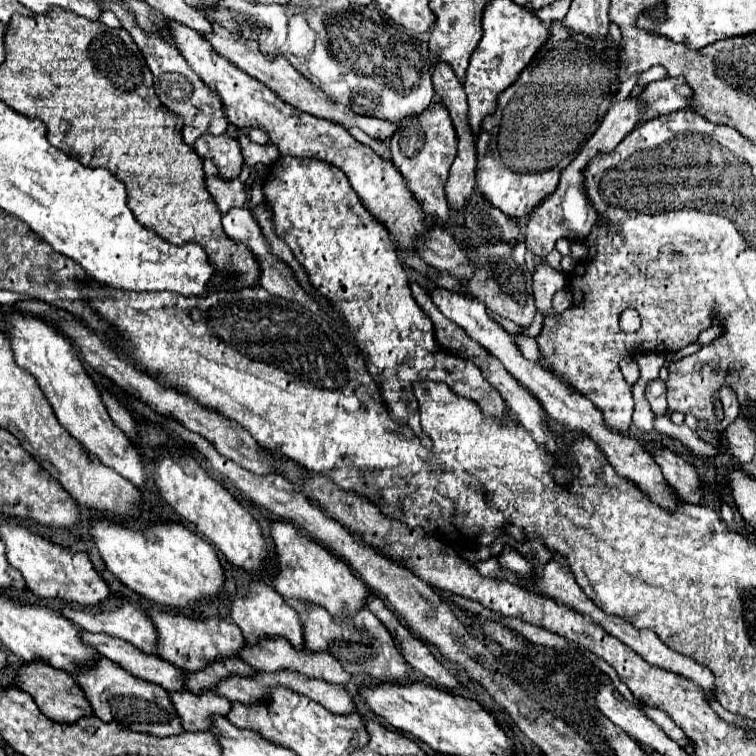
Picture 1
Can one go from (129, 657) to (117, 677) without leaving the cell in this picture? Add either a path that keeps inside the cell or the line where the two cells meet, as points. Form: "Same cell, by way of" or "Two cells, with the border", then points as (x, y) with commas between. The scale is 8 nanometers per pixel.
Two cells, with the border (99, 655), (115, 662), (124, 670), (130, 672), (130, 674), (146, 680), (146, 682), (162, 686), (164, 690), (170, 693)

